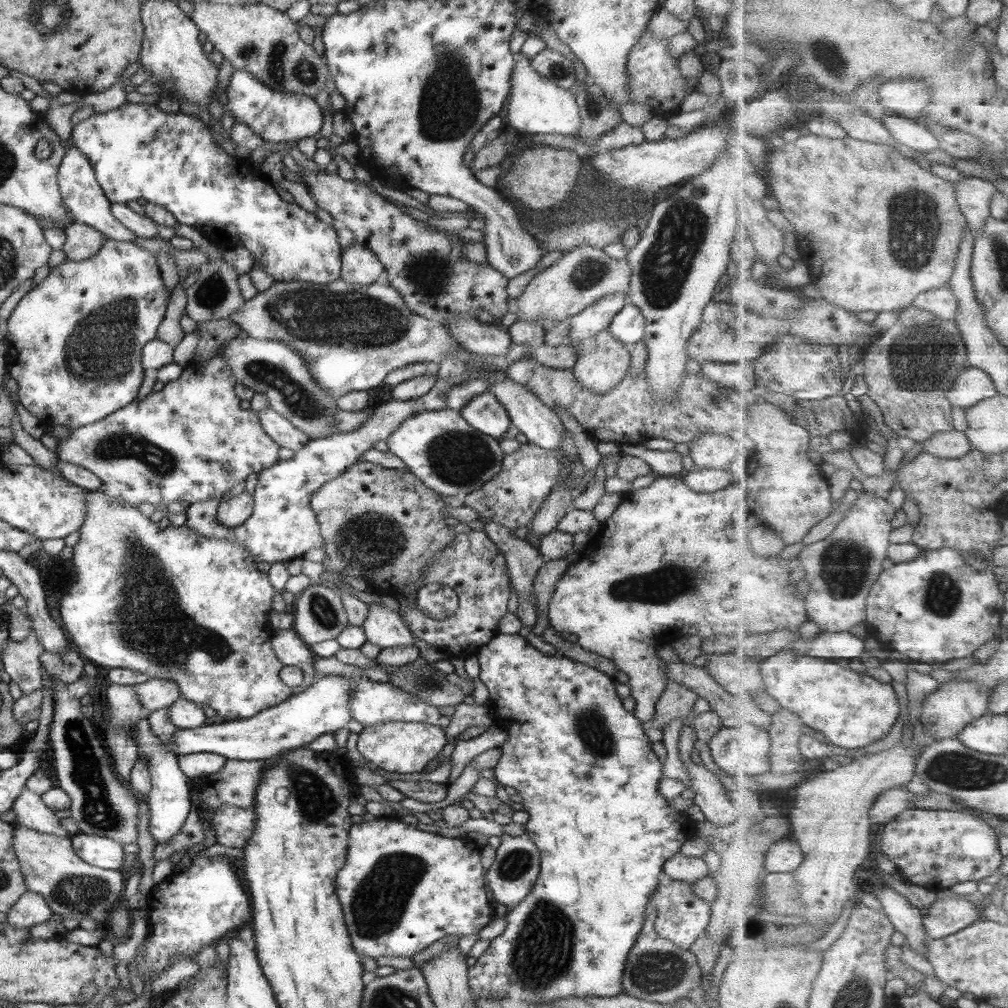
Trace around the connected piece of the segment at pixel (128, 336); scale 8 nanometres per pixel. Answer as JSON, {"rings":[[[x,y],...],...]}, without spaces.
{"rings":[[[108,240],[102,249],[91,258],[81,262],[66,260],[60,266],[51,267],[49,275],[29,290],[18,302],[7,320],[7,334],[4,341],[8,345],[7,372],[18,383],[18,400],[28,412],[38,418],[44,427],[59,424],[74,429],[94,424],[109,414],[128,406],[136,400],[145,377],[142,366],[142,349],[145,344],[157,338],[158,325],[164,320],[171,294],[166,288],[155,256],[137,244]]]}

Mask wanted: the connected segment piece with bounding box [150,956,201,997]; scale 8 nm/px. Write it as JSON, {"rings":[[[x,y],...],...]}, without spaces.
{"rings":[[[187,956],[175,958],[173,963],[166,970],[163,970],[158,978],[151,982],[152,996],[162,996],[167,990],[175,988],[182,980],[196,976],[200,969],[201,967],[194,959],[190,960]]]}

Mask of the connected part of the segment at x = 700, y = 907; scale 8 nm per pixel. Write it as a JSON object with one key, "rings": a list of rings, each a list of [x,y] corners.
{"rings":[[[693,882],[673,883],[666,886],[657,886],[655,893],[649,898],[649,903],[656,908],[655,931],[662,937],[667,938],[676,946],[690,949],[692,943],[704,932],[711,919],[711,903],[698,898],[691,889]]]}

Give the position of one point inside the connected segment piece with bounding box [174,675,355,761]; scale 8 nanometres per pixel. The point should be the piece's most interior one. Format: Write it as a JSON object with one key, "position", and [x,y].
{"position":[323,707]}

